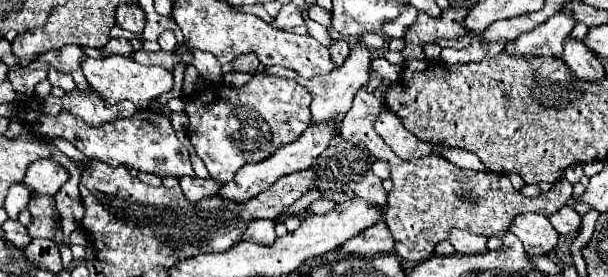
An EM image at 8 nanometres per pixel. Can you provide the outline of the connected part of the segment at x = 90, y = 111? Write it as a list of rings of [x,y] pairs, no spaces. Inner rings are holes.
[[[94,91],[66,93],[62,97],[62,109],[90,125],[102,125],[106,121],[124,119],[124,117],[130,117],[136,113],[134,103],[122,101],[122,103],[110,105],[100,95],[94,95]]]

